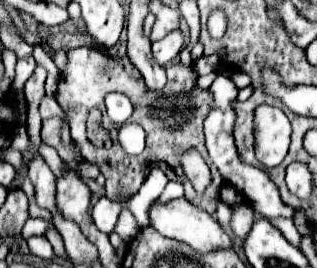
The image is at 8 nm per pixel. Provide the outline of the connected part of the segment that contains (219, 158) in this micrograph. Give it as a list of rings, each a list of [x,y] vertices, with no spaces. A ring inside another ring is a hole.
[[[219,73],[219,77],[213,81],[211,85],[211,91],[213,91],[213,97],[215,97],[215,105],[209,113],[209,117],[205,119],[205,147],[209,151],[209,157],[211,161],[217,165],[219,173],[223,175],[223,179],[231,185],[235,185],[241,193],[245,193],[245,197],[253,203],[255,211],[259,211],[259,215],[271,219],[271,217],[293,217],[293,209],[289,205],[285,205],[279,197],[279,189],[275,187],[275,183],[271,183],[269,175],[261,169],[255,169],[253,165],[245,163],[241,159],[241,155],[237,153],[237,147],[235,147],[235,141],[233,141],[233,127],[235,127],[235,109],[233,109],[233,103],[237,101],[237,93],[239,93],[239,87],[233,83],[231,77],[225,77]]]

